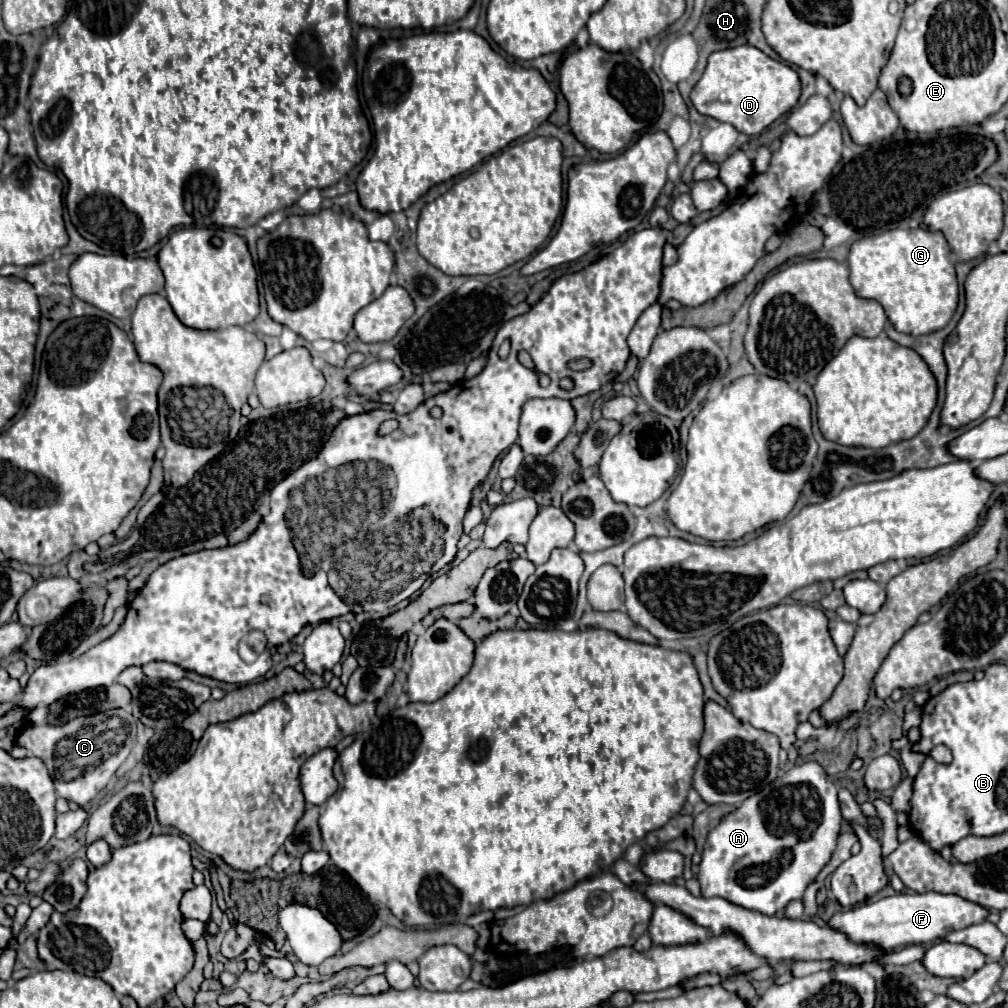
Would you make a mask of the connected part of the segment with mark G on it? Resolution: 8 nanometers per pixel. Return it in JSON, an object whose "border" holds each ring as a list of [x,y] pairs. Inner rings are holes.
{"border":[[[896,228],[876,236],[856,240],[850,248],[848,266],[850,266],[850,282],[856,288],[858,296],[880,302],[884,306],[886,316],[890,318],[890,322],[894,324],[898,332],[912,334],[912,336],[936,332],[944,328],[956,312],[956,306],[958,306],[956,270],[952,262],[952,250],[942,232],[932,232],[924,228],[916,228],[916,230]]]}

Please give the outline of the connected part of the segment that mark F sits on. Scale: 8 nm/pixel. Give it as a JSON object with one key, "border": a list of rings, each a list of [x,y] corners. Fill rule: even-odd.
{"border":[[[938,892],[926,894],[894,894],[880,898],[870,904],[854,906],[846,912],[836,912],[826,924],[846,934],[850,942],[856,944],[876,944],[884,950],[898,950],[908,944],[930,944],[942,940],[952,930],[960,930],[978,922],[984,922],[988,910],[980,904],[960,900],[960,896],[944,896]]]}

